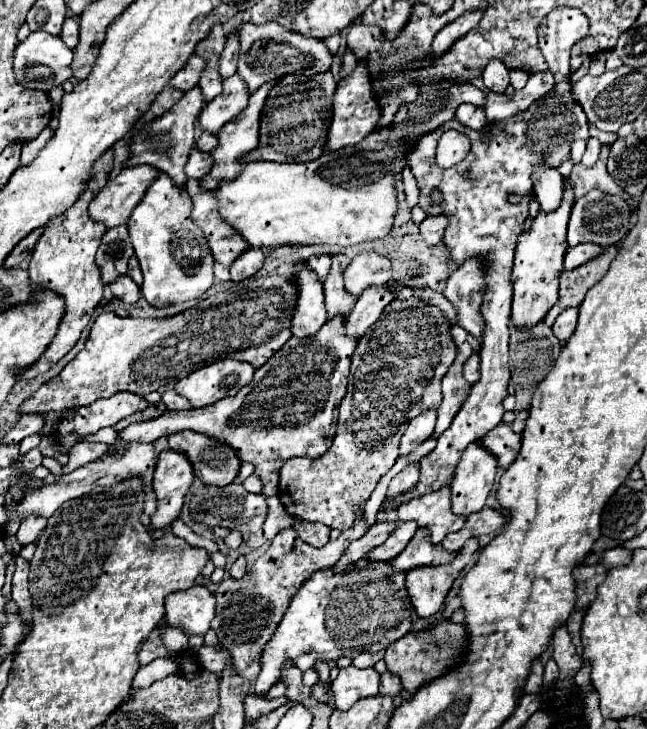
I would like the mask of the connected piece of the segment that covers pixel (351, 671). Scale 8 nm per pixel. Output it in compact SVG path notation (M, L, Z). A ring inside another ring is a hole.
M351 665L339 669L337 679L331 683L331 691L335 695L335 707L347 711L355 701L379 695L379 673L373 667L357 669Z

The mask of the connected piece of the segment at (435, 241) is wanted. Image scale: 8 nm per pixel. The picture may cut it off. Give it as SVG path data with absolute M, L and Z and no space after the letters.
M427 215L427 219L419 225L419 231L421 231L421 237L427 245L439 245L441 239L443 239L443 231L447 229L447 215Z

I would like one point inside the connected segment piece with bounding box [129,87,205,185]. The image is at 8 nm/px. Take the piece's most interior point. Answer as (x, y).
(165, 144)

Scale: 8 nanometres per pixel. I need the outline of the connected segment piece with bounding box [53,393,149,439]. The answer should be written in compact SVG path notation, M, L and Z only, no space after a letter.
M115 393L107 399L97 399L87 407L75 409L71 419L59 421L55 429L55 437L67 437L69 433L75 433L77 437L95 435L103 427L113 427L121 419L147 409L149 403L133 393Z

